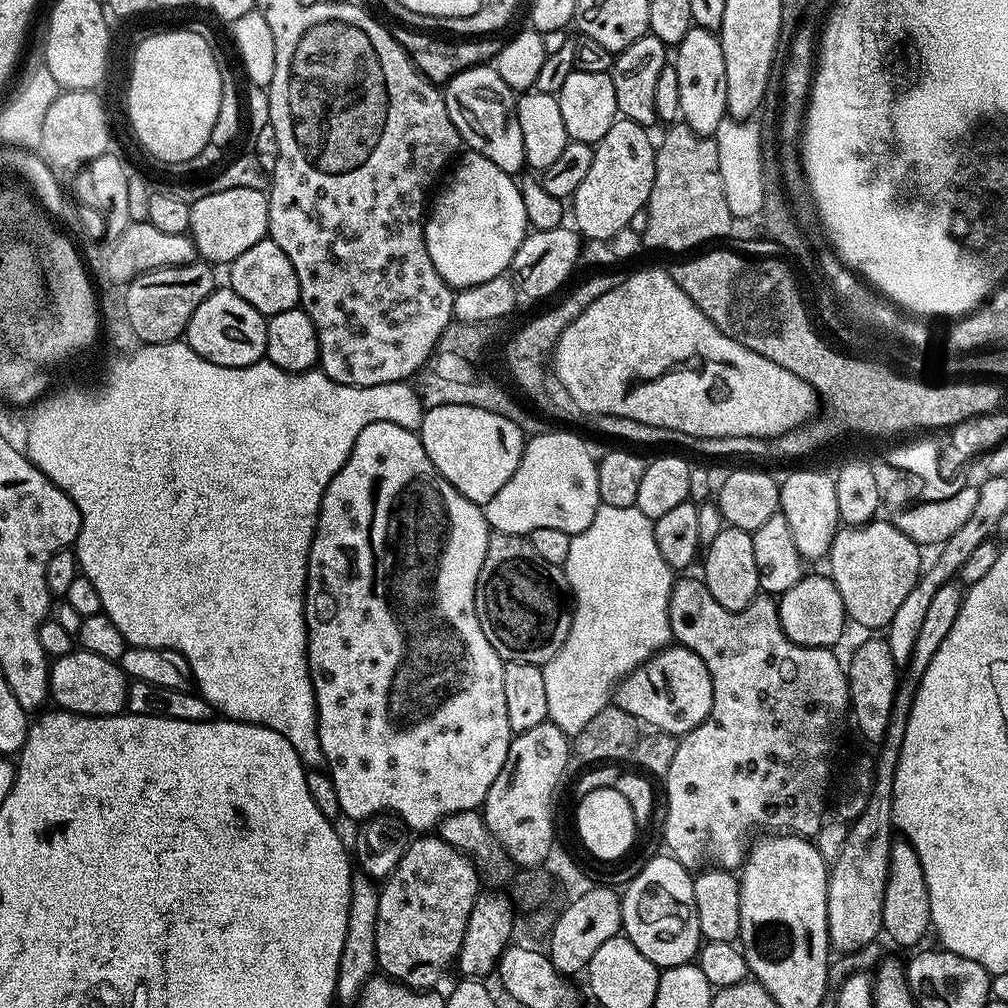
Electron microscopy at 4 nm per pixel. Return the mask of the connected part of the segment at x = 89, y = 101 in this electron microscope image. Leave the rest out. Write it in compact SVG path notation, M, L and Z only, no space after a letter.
M64 90L50 106L43 123L42 140L38 147L44 159L56 170L87 166L109 151L108 112L92 90Z

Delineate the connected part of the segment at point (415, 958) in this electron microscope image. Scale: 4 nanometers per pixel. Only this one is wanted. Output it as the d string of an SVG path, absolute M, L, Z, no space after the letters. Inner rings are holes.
M417 835L380 888L376 923L379 971L408 988L435 989L444 971L456 963L470 910L482 891L480 880L481 873L470 857L435 835Z

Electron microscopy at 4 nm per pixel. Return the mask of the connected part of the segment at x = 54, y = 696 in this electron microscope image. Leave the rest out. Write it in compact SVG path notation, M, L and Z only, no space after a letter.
M74 650L65 656L57 656L51 661L48 673L48 690L55 707L65 712L76 712L79 716L115 716L125 711L128 703L129 677L124 675L119 663L107 660L98 654Z

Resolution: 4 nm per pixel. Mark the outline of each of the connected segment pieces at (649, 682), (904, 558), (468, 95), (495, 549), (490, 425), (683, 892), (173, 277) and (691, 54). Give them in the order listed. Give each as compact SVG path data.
M669 646L660 652L655 652L645 664L639 664L629 676L624 677L614 689L615 707L626 710L642 722L650 722L650 726L658 726L658 730L669 732L677 738L684 733L694 730L710 714L712 705L712 679L706 670L706 662L698 658L683 646Z
M877 518L868 524L841 527L828 551L826 572L831 576L834 586L838 586L838 594L842 594L847 619L864 628L887 629L906 596L920 581L920 552L921 545L915 544L910 537L902 534L902 530L898 530L884 518Z
M495 67L462 70L462 74L448 81L442 95L450 122L454 122L461 141L471 151L482 154L482 158L490 158L490 162L503 172L520 174L525 171L526 150L522 146L522 130L518 126L516 96L499 77Z
M489 535L486 562L482 562L476 583L476 613L486 642L504 661L547 664L566 642L573 607L572 589L563 568L550 566L523 536Z
M434 406L427 409L420 417L418 435L430 462L455 488L470 502L481 506L490 502L506 482L518 470L518 462L524 453L526 433L519 428L510 418L502 418L502 414L490 414L490 410L478 410L474 406Z
M663 854L664 856L656 856L632 881L628 884L628 889L622 892L620 902L620 923L622 925L623 935L627 936L630 942L634 942L634 946L638 946L638 950L646 958L650 958L650 962L654 962L656 967L663 970L673 968L674 966L682 966L689 962L695 961L701 949L702 937L700 935L700 927L698 926L698 906L694 906L694 876L689 869L683 868L671 854Z
M197 262L173 268L155 268L152 272L143 272L141 276L127 281L125 288L128 289L124 292L122 309L129 314L130 326L139 343L147 346L179 341L188 331L194 310L198 310L204 299L218 287L218 281L212 272L215 272L213 265Z
M693 27L674 48L674 67L678 74L679 119L700 136L712 136L726 119L726 58L716 32Z

